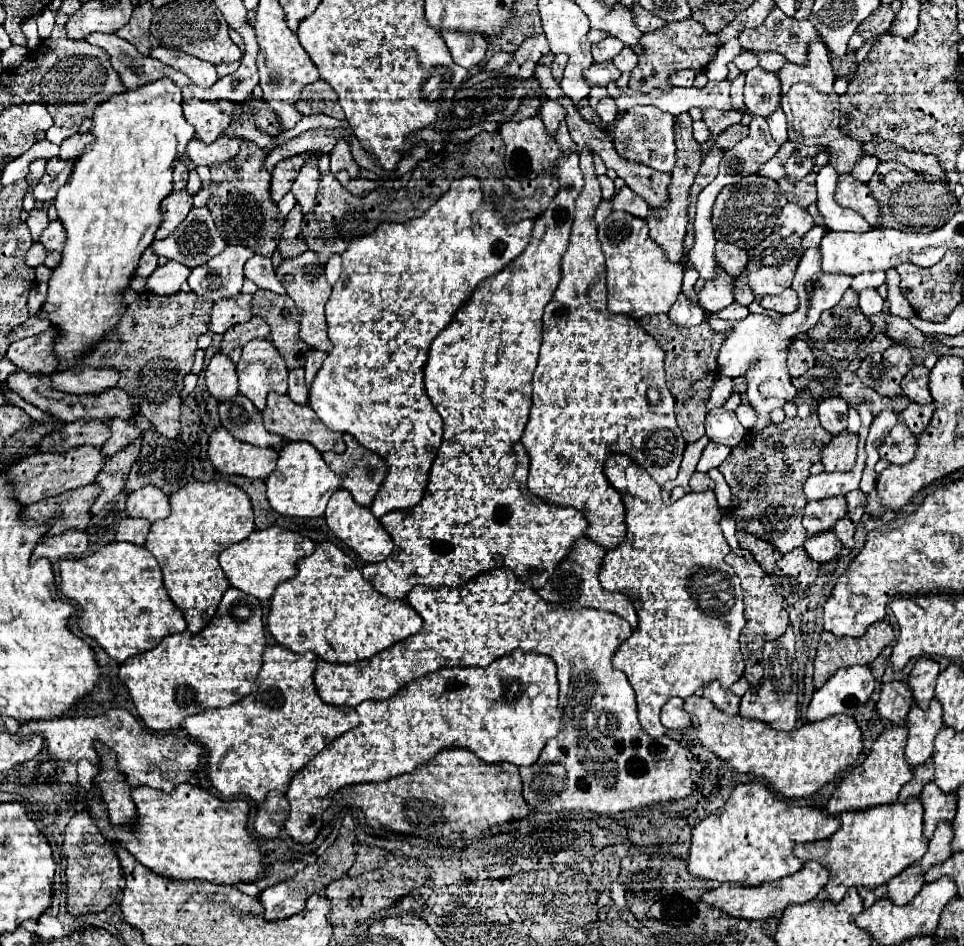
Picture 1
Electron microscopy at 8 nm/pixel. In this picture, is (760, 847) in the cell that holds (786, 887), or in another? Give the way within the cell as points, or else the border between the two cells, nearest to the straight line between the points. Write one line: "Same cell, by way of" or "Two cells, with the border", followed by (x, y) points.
Two cells, with the border (722, 883), (756, 886), (765, 882), (776, 882), (782, 879), (782, 877), (797, 873), (802, 869), (804, 863)

